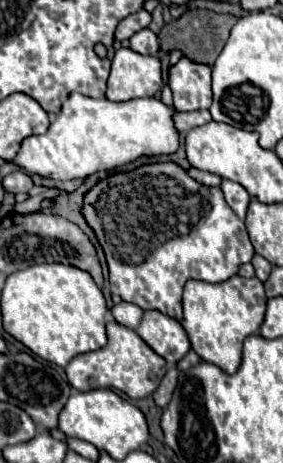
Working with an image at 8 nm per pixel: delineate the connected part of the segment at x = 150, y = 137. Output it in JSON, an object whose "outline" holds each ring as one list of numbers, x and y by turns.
{"outline":[[70,94,62,104,62,112,52,120,50,128,42,136,28,136,16,156,16,164,30,174,40,174,52,180,84,180,100,170,114,170,130,164,140,156,168,156,180,148,180,134,174,126,176,110,166,106,158,98,134,98,128,102,110,102,108,98,88,98,82,94]]}

